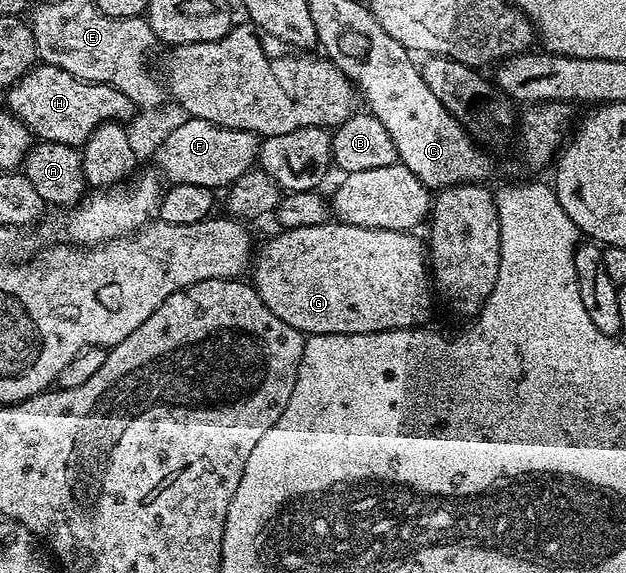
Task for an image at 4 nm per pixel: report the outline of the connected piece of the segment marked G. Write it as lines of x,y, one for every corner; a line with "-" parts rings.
330,219
319,223
315,227
295,227
294,229
281,229
277,231
270,241
260,242
259,248
251,258
251,284
259,299
267,303
267,307
283,323
295,327
303,335
314,333
378,333
379,331
391,331
392,329
411,329
424,326
429,312
433,309
433,297
435,298
435,286
431,280
431,270
427,264
427,245
424,240
417,238
416,232
410,231
383,231
371,227
355,227
346,221

